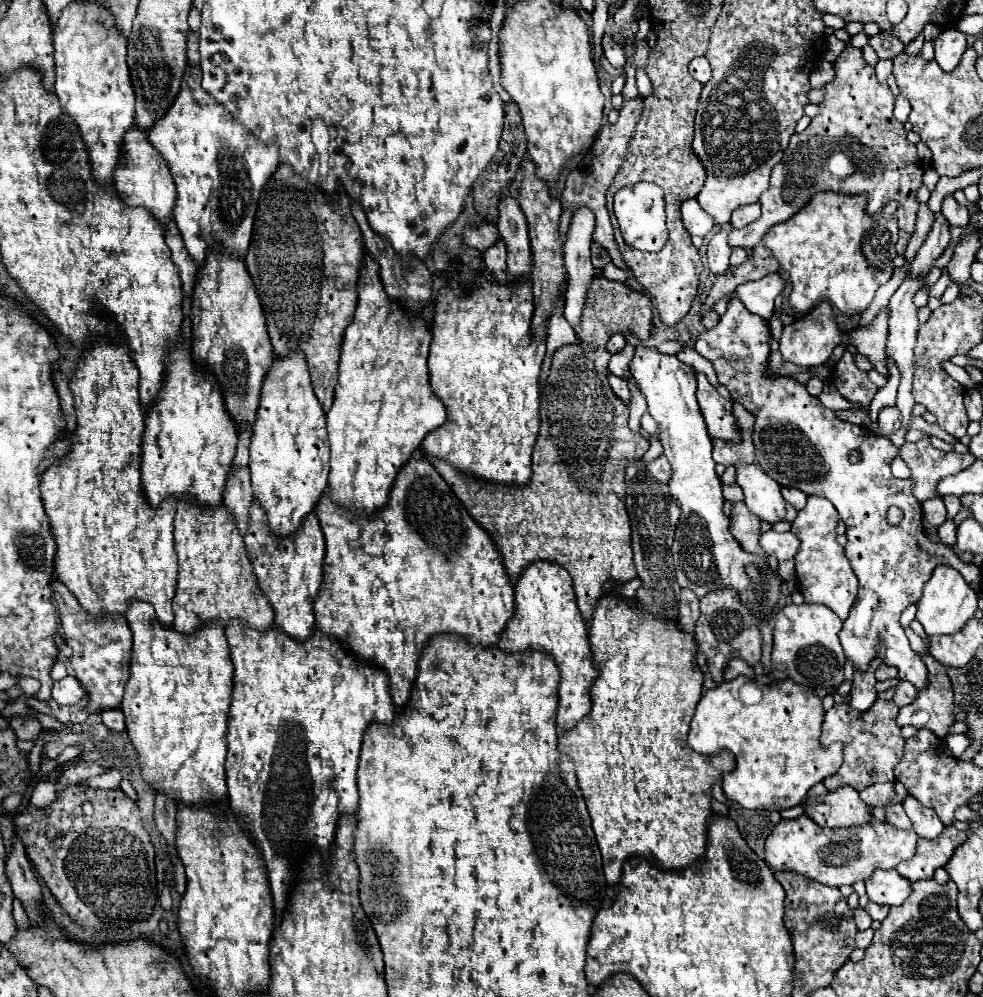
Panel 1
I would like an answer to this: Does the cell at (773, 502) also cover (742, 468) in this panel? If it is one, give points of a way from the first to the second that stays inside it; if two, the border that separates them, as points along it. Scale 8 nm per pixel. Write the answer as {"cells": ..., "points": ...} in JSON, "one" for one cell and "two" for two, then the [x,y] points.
{"cells":"one","points":[[771,502]]}

